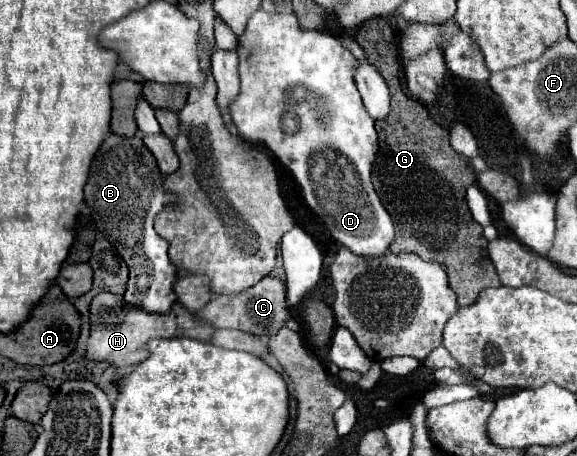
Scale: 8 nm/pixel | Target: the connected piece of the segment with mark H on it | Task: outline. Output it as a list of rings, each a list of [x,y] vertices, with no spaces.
[[[100,292],[94,296],[90,302],[90,338],[84,356],[94,362],[106,362],[122,372],[130,370],[136,366],[140,360],[146,358],[144,344],[152,338],[176,338],[176,336],[186,336],[194,340],[204,340],[208,342],[208,334],[212,334],[212,326],[202,324],[194,318],[194,314],[186,312],[184,306],[178,302],[172,304],[172,310],[168,314],[156,314],[148,312],[140,306],[126,304],[122,296],[112,294],[112,292]]]

